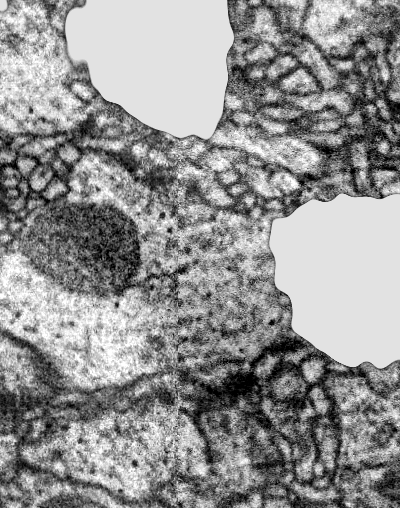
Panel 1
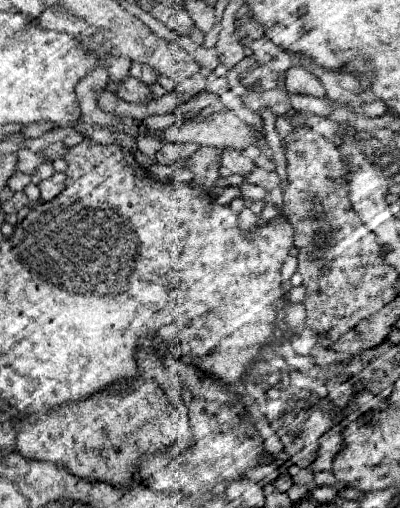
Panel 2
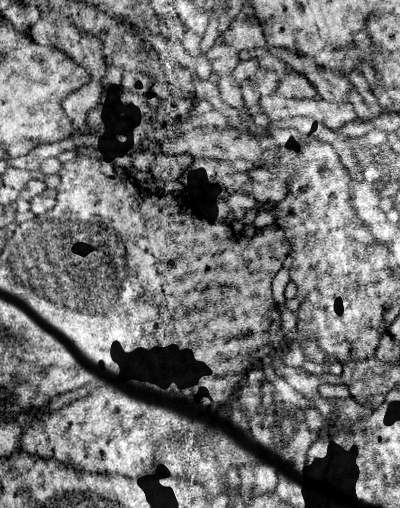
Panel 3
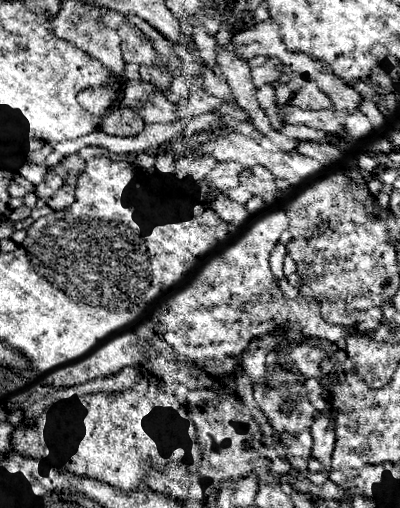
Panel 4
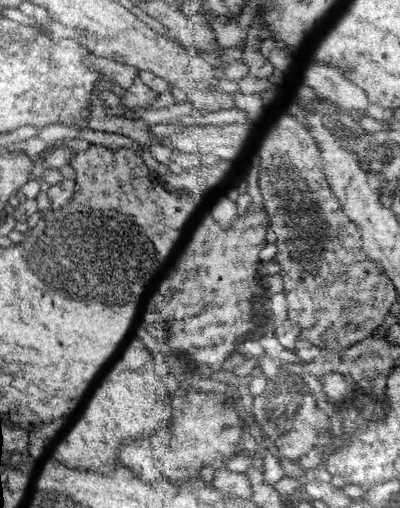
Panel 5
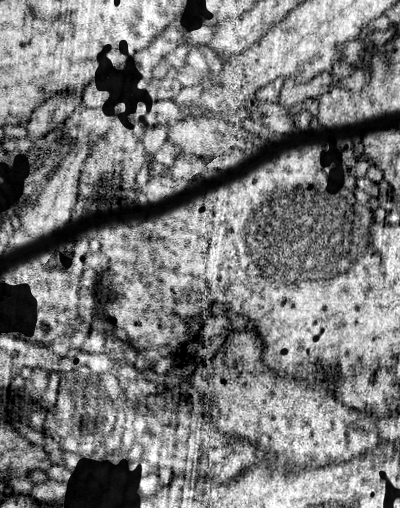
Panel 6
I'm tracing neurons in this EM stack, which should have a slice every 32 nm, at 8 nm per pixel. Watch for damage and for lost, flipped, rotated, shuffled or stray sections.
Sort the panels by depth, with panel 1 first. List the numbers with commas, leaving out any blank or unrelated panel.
1, 4, 3, 2, 5, 6

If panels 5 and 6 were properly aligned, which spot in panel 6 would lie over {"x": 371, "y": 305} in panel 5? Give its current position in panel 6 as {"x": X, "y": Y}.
{"x": 16, "y": 277}

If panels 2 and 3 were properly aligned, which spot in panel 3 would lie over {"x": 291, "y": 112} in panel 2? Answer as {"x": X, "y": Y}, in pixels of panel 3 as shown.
{"x": 287, "y": 118}

